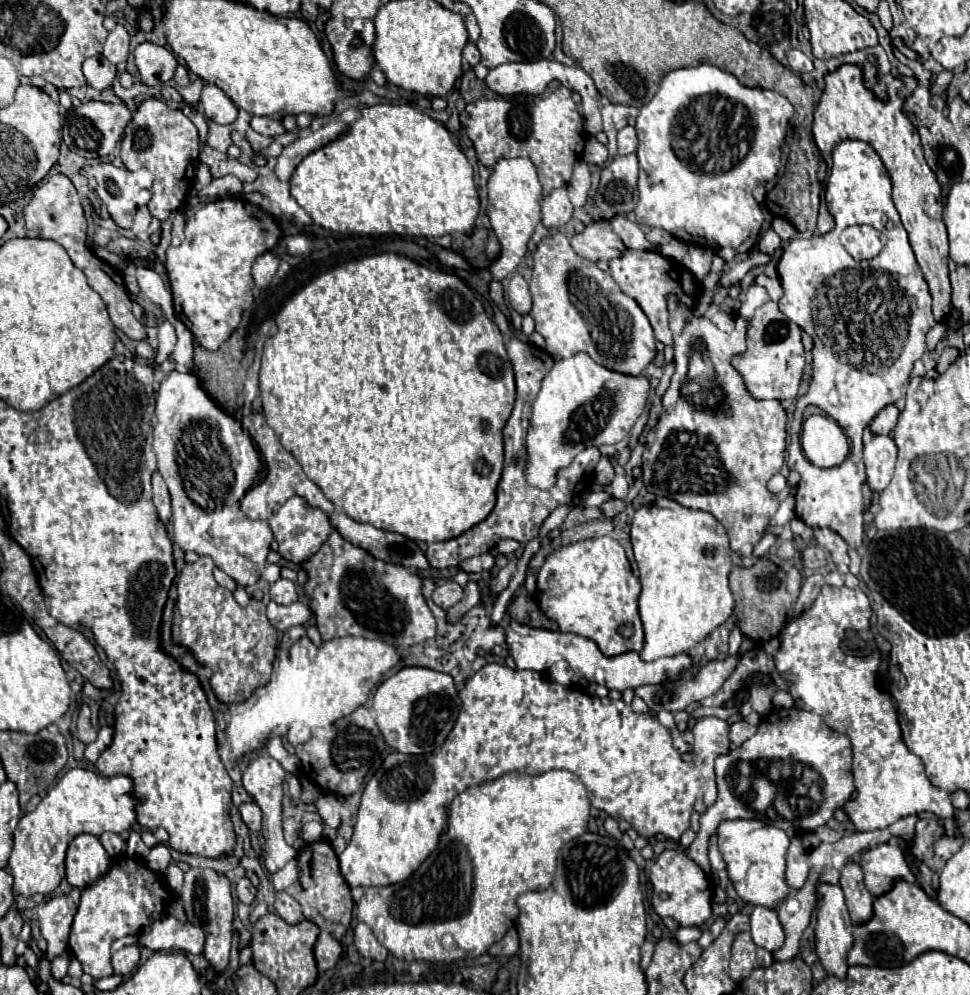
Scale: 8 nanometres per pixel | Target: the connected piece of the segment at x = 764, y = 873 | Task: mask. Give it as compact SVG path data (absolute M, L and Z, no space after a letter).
M735 819L723 821L717 829L717 837L729 879L745 903L777 909L779 903L793 893L785 881L785 853L789 849L789 837L785 831L757 819Z

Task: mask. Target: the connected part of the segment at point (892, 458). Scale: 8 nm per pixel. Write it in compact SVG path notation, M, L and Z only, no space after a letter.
M877 435L865 439L863 461L867 471L867 485L873 493L881 493L891 477L897 461L897 447L889 435Z

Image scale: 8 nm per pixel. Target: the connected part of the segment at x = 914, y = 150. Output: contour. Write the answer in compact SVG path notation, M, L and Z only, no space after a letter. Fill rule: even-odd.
M841 65L837 71L829 73L825 77L825 93L815 109L813 117L813 139L817 149L821 151L823 160L827 164L833 164L832 151L837 143L845 139L865 141L875 149L879 159L883 161L891 183L893 183L893 203L895 209L901 215L901 223L905 231L909 233L909 243L915 253L915 259L923 271L923 277L929 285L929 293L933 297L933 319L939 323L953 311L951 305L951 291L947 273L941 277L941 239L947 239L945 223L941 219L943 205L941 205L941 187L933 175L933 171L927 167L919 143L919 133L913 127L913 123L905 117L901 111L903 107L903 81L893 79L889 83L889 99L879 101L863 83L861 67L857 65ZM935 195L937 195L937 219L935 219Z

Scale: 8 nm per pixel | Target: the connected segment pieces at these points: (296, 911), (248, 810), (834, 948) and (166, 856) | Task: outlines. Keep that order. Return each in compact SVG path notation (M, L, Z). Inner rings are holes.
M279 893L275 897L275 913L289 925L297 925L299 921L305 919L303 913L301 913L299 903L293 897L289 897L287 893Z
M245 803L239 807L239 811L251 831L261 831L261 807L257 803Z
M823 883L819 885L819 901L817 901L817 927L815 927L815 947L821 965L825 971L837 979L845 979L847 973L847 953L853 947L853 923L849 919L849 911L845 905L845 897L839 885Z
M157 845L149 851L149 857L147 857L147 867L153 869L153 873L163 873L167 869L167 865L171 863L171 853L169 853L169 847L165 845Z

